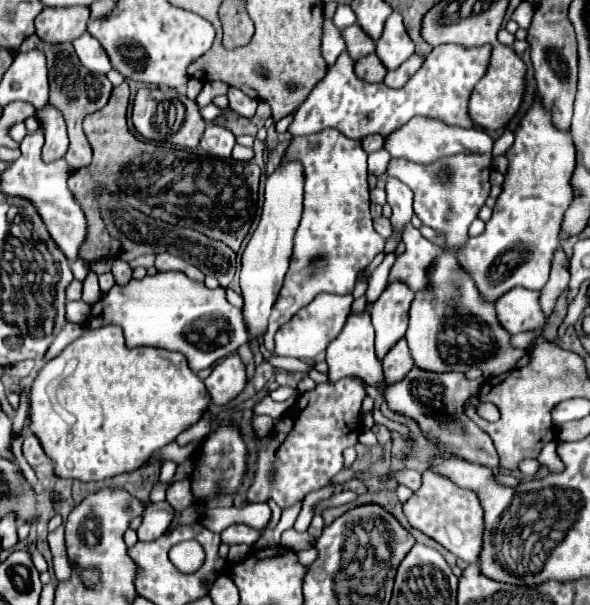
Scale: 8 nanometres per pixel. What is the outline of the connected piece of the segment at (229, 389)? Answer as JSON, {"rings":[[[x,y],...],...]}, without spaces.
{"rings":[[[229,355],[213,367],[213,373],[205,379],[205,387],[215,405],[227,405],[247,385],[245,365],[239,355]]]}

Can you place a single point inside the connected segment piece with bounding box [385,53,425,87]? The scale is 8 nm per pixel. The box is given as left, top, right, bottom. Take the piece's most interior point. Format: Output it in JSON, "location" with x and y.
{"location":[398,77]}

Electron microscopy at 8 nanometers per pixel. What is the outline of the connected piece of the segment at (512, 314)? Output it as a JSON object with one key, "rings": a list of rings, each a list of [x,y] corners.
{"rings":[[[515,287],[505,293],[497,303],[497,319],[501,319],[501,327],[509,331],[509,335],[517,335],[521,331],[537,331],[543,329],[545,317],[537,303],[539,293],[523,287]]]}

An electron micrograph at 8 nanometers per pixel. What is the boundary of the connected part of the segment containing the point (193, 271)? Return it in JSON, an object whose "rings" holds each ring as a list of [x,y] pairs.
{"rings":[[[157,253],[157,257],[155,257],[155,267],[157,267],[157,271],[181,271],[181,273],[185,273],[189,279],[193,279],[193,281],[203,281],[205,279],[205,275],[197,269],[197,267],[193,267],[191,263],[187,263],[185,259],[181,259],[181,257],[177,257],[177,255],[171,255],[171,253]]]}

